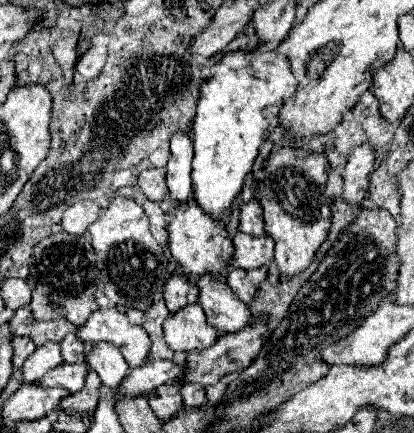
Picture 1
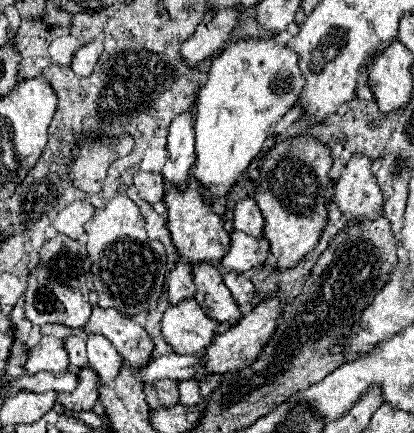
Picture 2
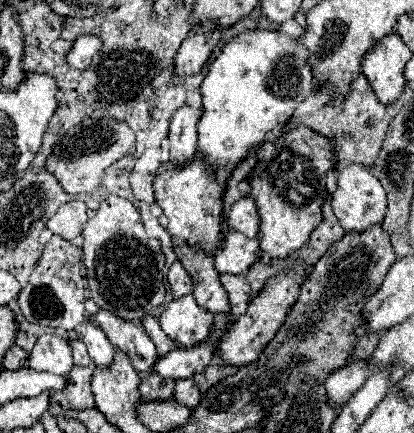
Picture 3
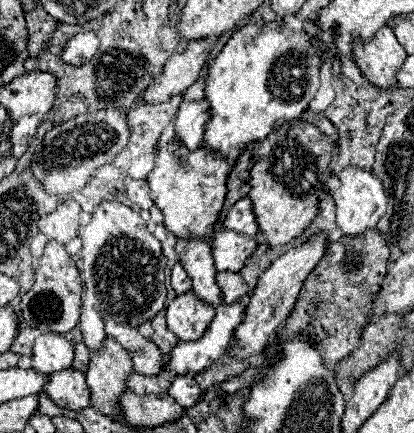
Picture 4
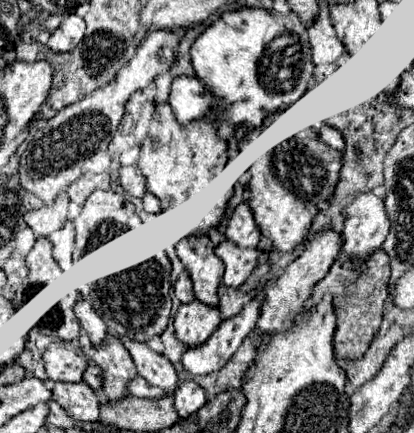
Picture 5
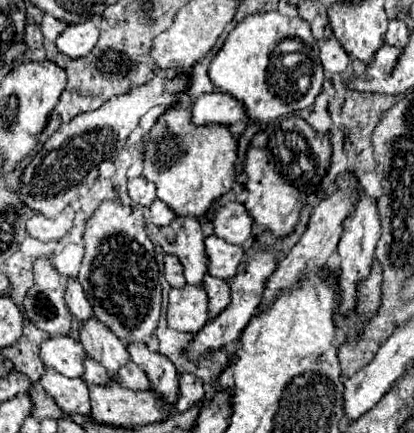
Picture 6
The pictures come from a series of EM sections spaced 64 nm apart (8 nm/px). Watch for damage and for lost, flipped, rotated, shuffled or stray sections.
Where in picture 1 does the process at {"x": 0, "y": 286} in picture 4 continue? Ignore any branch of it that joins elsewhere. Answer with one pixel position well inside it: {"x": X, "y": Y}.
{"x": 15, "y": 293}

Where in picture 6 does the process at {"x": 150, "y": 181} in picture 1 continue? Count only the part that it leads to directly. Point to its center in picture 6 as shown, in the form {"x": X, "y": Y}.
{"x": 144, "y": 193}

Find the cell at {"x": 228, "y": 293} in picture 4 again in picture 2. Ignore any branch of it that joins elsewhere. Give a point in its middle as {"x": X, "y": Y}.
{"x": 242, "y": 291}

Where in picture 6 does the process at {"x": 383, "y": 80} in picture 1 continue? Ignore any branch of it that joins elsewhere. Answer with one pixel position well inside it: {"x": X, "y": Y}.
{"x": 360, "y": 27}

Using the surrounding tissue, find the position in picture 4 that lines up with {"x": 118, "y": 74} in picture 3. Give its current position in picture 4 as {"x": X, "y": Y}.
{"x": 117, "y": 75}

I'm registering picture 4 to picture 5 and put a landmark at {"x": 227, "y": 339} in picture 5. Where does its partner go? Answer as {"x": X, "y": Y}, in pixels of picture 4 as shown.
{"x": 222, "y": 328}

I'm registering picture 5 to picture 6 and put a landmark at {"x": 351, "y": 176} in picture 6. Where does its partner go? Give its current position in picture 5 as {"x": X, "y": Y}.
{"x": 360, "y": 189}

